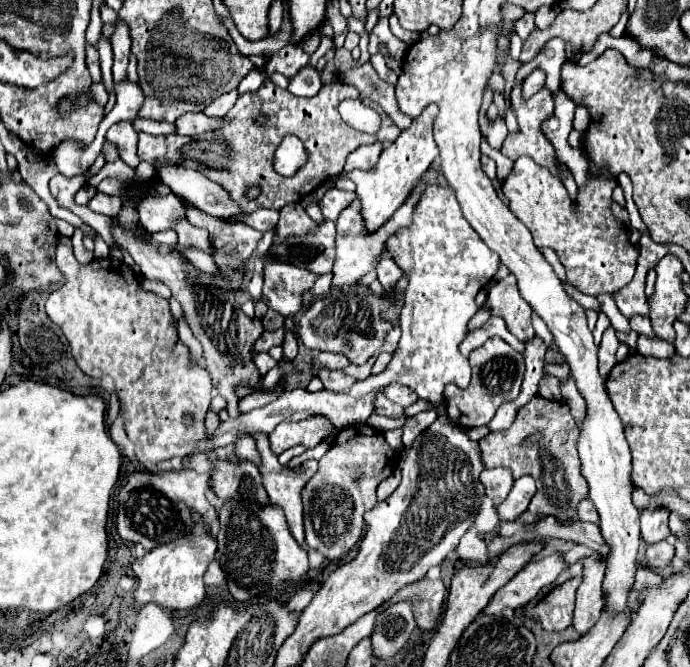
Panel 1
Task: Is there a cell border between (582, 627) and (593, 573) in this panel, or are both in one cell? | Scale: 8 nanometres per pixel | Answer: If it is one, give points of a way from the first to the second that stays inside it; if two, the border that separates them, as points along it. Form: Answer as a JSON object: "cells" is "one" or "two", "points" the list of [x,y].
{"cells":"one","points":[[585,600]]}

